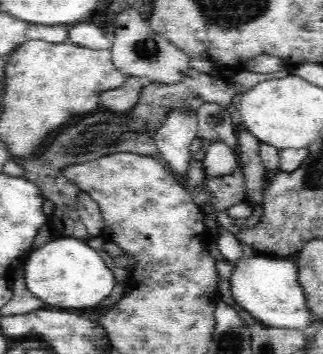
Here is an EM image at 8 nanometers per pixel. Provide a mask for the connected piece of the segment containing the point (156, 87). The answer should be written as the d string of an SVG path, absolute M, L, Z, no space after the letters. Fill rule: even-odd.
M189 67L186 77L181 78L176 83L150 81L148 85L143 87L137 104L131 110L113 112L100 109L94 111L93 114L89 114L89 118L83 118L75 126L69 126L67 130L57 134L53 138L53 142L49 142L49 150L39 150L37 158L25 158L25 160L17 162L26 171L27 176L25 178L41 189L46 200L53 202L53 213L47 219L52 236L57 236L57 239L63 238L63 236L80 239L88 237L85 225L83 225L76 207L77 195L80 189L77 188L75 183L69 182L67 184L68 180L63 174L63 170L75 164L83 164L83 162L97 160L101 156L115 154L115 152L127 152L125 142L129 142L135 134L139 134L147 126L149 126L147 132L155 134L170 110L191 109L191 111L197 113L199 107L205 103L217 103L228 110L228 106L235 94L243 94L257 83L285 78L289 74L288 68L265 74L249 72L244 68L239 68L233 77L233 89L231 89L232 83L230 80L229 84L223 83L223 80L218 80L210 74Z

